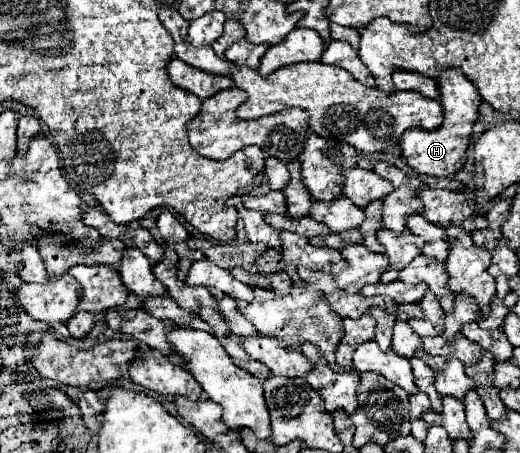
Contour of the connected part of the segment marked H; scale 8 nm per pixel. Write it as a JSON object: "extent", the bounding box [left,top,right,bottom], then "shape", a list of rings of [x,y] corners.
{"extent":[400,69,482,177],"shape":[[[444,69],[440,77],[436,79],[438,91],[440,91],[440,105],[444,111],[444,121],[438,129],[434,131],[424,131],[424,129],[406,129],[400,137],[400,149],[406,159],[406,163],[416,171],[424,175],[434,175],[434,177],[448,177],[454,175],[466,159],[466,149],[470,143],[470,133],[472,125],[478,117],[478,105],[482,101],[478,89],[464,77],[460,69]]]}

